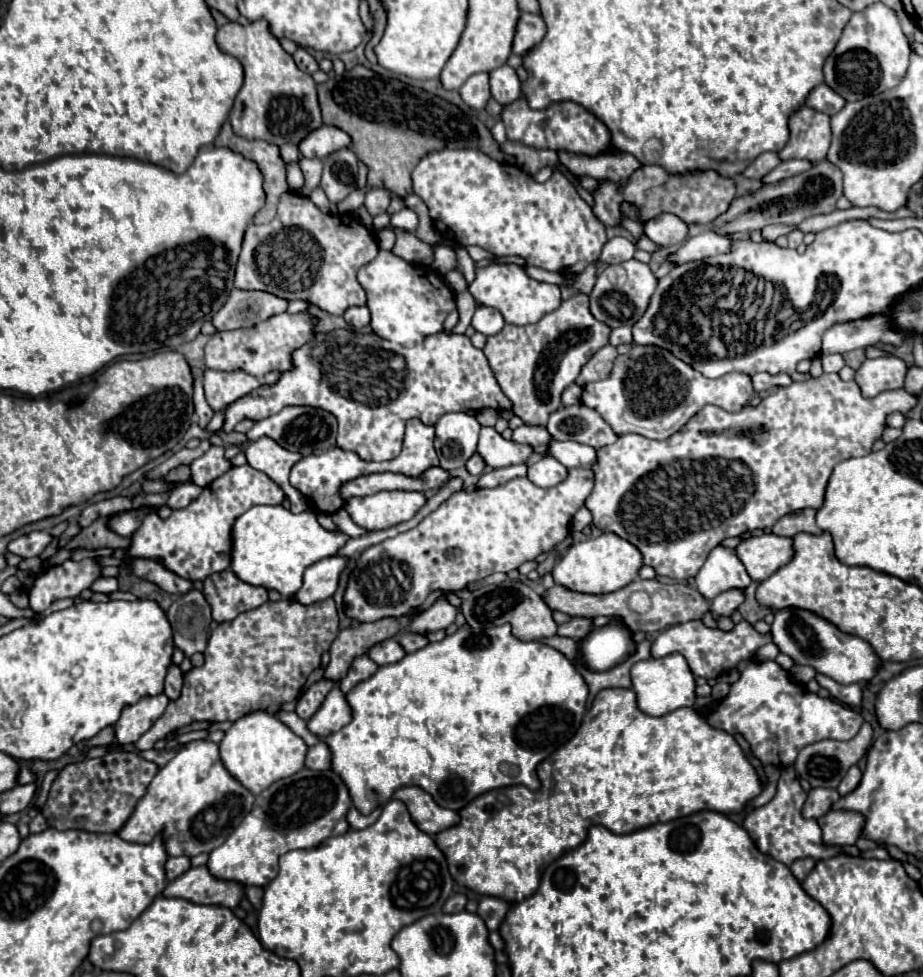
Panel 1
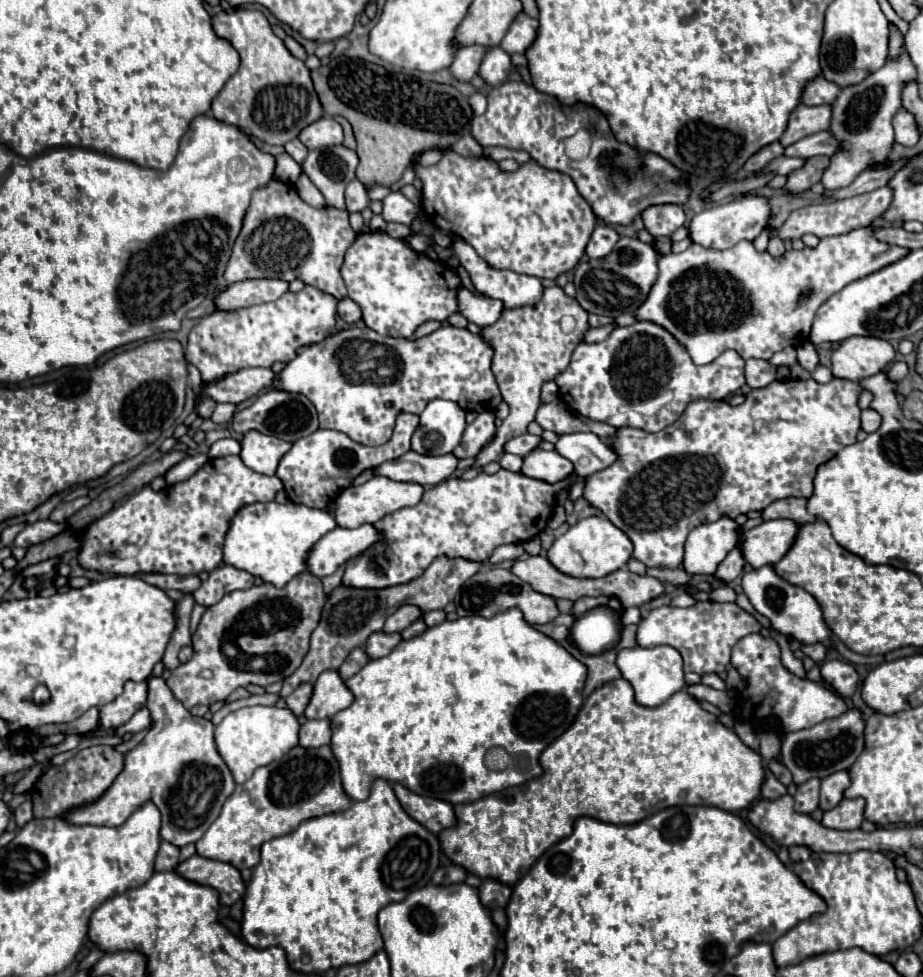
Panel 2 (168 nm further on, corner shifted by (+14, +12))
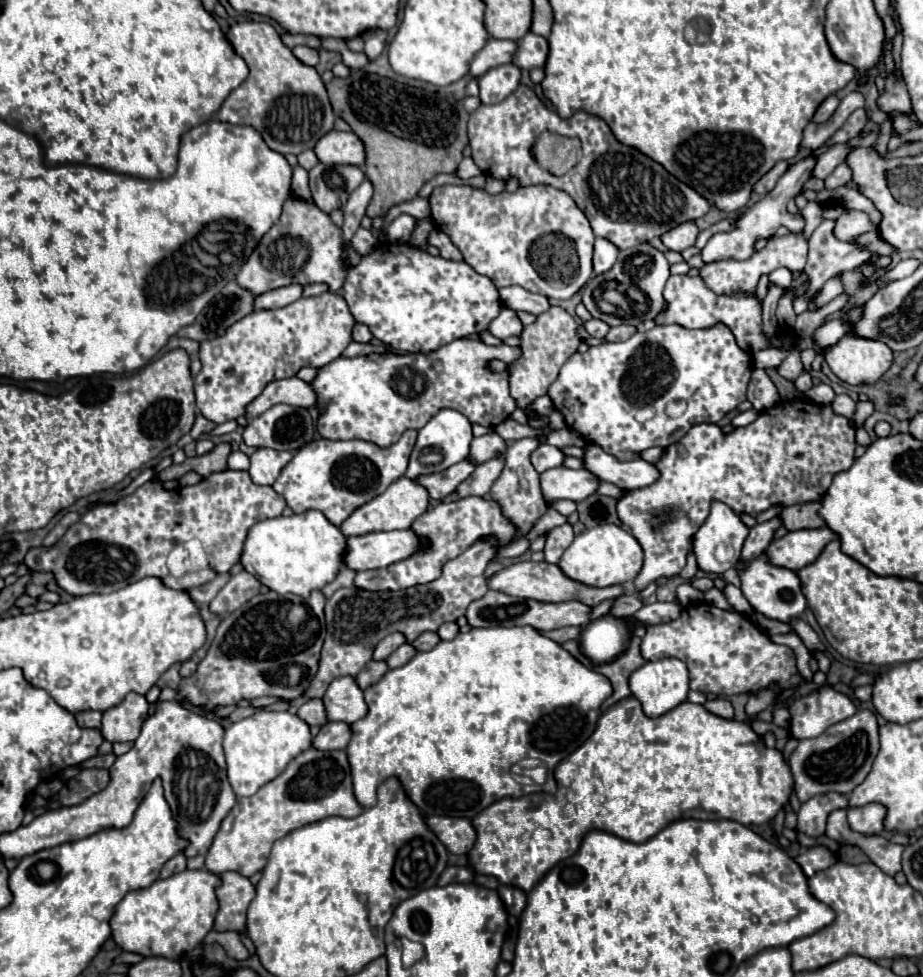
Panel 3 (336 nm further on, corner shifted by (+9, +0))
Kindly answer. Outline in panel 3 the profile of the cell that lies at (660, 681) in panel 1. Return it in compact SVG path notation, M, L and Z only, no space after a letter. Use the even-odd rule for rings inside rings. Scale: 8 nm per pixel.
M660 658L656 662L646 662L630 676L630 690L640 700L644 714L648 718L658 718L678 704L686 702L688 696L688 668L678 658Z

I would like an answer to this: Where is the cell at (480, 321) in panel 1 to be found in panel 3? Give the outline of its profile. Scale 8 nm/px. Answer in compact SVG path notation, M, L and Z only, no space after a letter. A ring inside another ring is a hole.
M504 308L488 326L488 332L494 334L496 338L508 338L508 336L518 336L522 332L522 322L518 320L516 312L514 310L508 310Z

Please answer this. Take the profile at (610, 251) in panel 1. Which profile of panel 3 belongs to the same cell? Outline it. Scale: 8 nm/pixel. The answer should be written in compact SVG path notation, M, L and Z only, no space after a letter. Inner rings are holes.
M596 238L596 244L594 244L594 272L596 274L608 272L616 262L618 252L620 250L610 240Z

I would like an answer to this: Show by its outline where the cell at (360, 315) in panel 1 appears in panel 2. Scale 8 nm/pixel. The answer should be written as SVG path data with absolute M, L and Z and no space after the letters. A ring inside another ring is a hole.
M343 298L343 300L339 302L339 316L341 316L347 324L355 324L355 322L361 320L361 308L359 308L353 300Z

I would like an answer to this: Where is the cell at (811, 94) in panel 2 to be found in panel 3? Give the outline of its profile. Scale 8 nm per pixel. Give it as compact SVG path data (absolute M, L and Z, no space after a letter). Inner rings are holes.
M830 94L820 106L818 106L818 110L816 110L816 114L814 114L814 122L826 122L832 114L834 114L834 110L838 108L838 104L840 104L840 100L834 96L834 94Z

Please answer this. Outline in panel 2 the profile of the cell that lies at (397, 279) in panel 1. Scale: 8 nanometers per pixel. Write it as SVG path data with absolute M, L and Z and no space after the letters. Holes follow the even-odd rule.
M387 232L357 236L345 254L341 276L347 286L347 298L359 304L363 312L363 322L383 336L409 338L427 320L445 322L459 310L459 274L449 264L431 260L427 254L413 250L403 240L391 238Z

